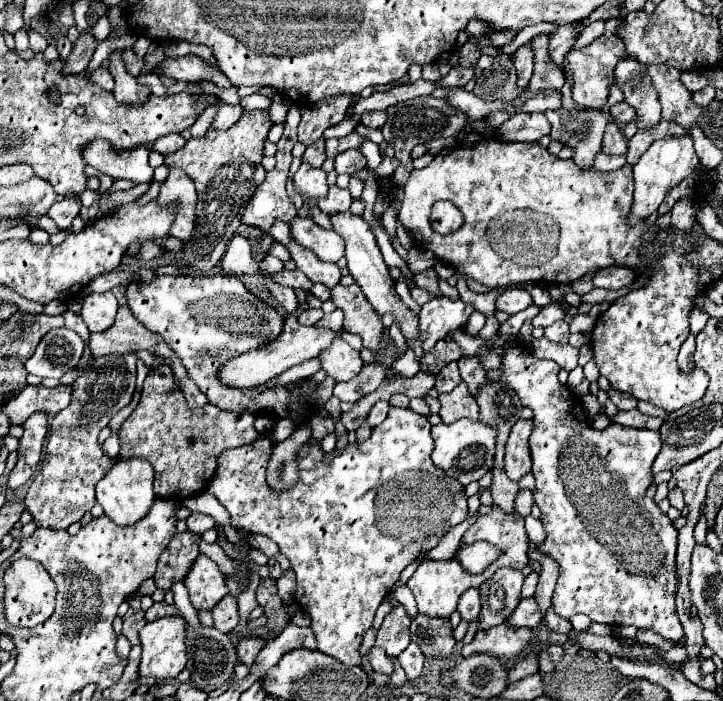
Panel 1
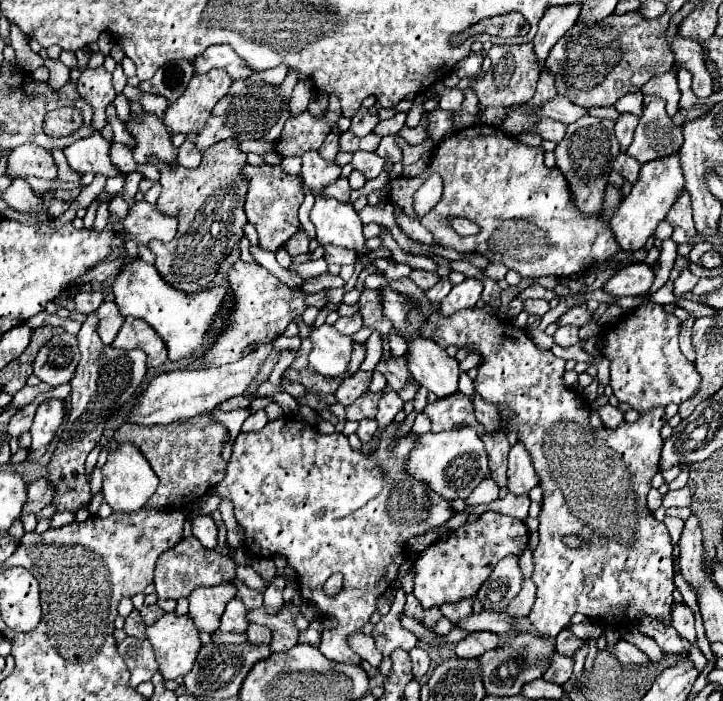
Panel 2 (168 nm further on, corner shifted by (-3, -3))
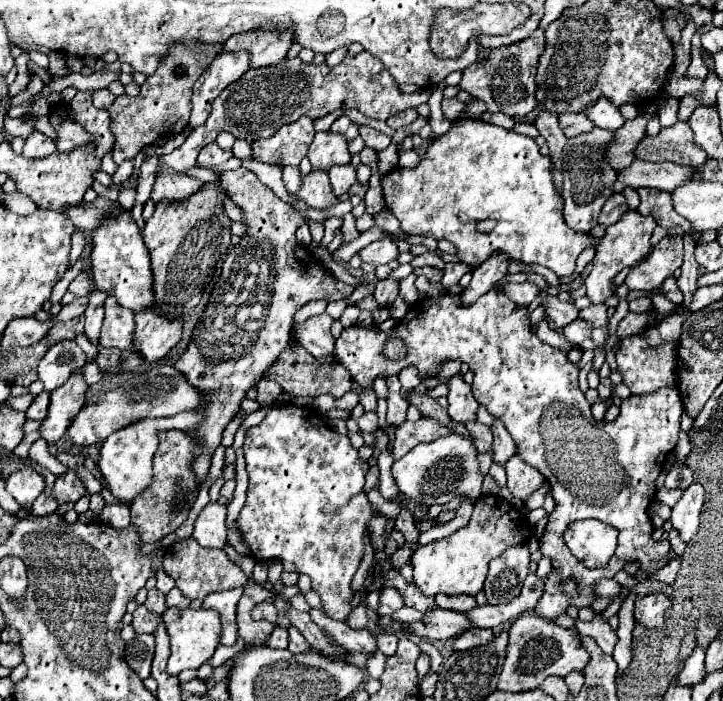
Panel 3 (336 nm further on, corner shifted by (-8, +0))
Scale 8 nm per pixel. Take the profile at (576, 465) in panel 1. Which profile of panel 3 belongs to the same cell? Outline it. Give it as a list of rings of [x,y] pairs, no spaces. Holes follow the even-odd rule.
[[[492,289],[486,295],[482,295],[476,303],[464,307],[456,295],[444,295],[440,299],[420,299],[416,301],[406,317],[398,321],[398,325],[382,333],[376,327],[348,327],[342,331],[342,335],[336,339],[336,351],[334,355],[340,359],[340,363],[352,373],[354,381],[360,385],[372,385],[372,381],[378,375],[394,375],[400,373],[402,367],[408,367],[410,363],[418,367],[420,377],[432,377],[438,371],[438,363],[442,359],[462,359],[470,365],[474,371],[474,383],[472,393],[478,403],[482,403],[492,415],[500,417],[512,435],[518,455],[528,465],[536,467],[546,481],[550,483],[552,497],[556,501],[554,511],[548,515],[546,531],[540,539],[540,553],[552,561],[552,571],[544,581],[544,593],[534,607],[534,613],[542,619],[556,619],[560,615],[566,615],[566,609],[570,605],[582,609],[590,607],[598,595],[594,593],[596,583],[602,579],[612,579],[618,571],[626,567],[628,561],[638,563],[638,569],[644,571],[648,577],[652,577],[656,571],[668,565],[670,555],[670,541],[652,539],[654,525],[648,515],[648,507],[654,501],[654,481],[660,475],[660,467],[664,465],[666,455],[676,447],[678,441],[678,429],[680,429],[680,415],[682,415],[682,397],[676,389],[664,389],[656,391],[652,395],[632,395],[622,401],[620,415],[612,421],[596,421],[590,413],[590,403],[586,401],[584,393],[578,389],[578,365],[570,363],[566,353],[546,345],[536,337],[532,331],[526,307],[518,307],[512,303],[504,291]],[[390,337],[400,337],[406,343],[406,357],[390,361],[384,353],[380,353],[380,345],[386,343]],[[594,517],[602,523],[608,523],[618,529],[618,549],[614,557],[608,561],[602,569],[586,569],[566,547],[562,533],[566,525],[578,519]]]

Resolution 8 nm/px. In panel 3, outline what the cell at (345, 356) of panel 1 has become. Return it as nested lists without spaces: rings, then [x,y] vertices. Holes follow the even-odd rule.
[[[328,313],[310,317],[304,325],[300,325],[296,337],[298,343],[314,357],[314,359],[322,359],[322,357],[330,357],[334,355],[334,343],[336,339],[332,337],[330,325],[332,325],[332,317]]]

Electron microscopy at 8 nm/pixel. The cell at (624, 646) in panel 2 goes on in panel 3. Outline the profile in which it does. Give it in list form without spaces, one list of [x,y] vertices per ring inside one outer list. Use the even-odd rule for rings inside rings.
[[[598,615],[594,621],[590,621],[590,623],[584,623],[584,621],[578,621],[578,619],[576,619],[576,631],[578,631],[580,635],[590,635],[590,637],[594,637],[596,643],[598,643],[598,647],[600,647],[606,655],[612,655],[618,637],[616,637],[616,633],[610,629],[610,625],[600,619],[600,615]]]

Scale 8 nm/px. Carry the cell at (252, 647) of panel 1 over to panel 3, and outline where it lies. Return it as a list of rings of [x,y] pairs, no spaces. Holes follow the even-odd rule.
[[[262,601],[262,603],[252,611],[252,617],[254,617],[254,619],[264,619],[264,621],[270,621],[272,625],[276,625],[276,623],[278,623],[278,609],[276,609],[272,603]]]

